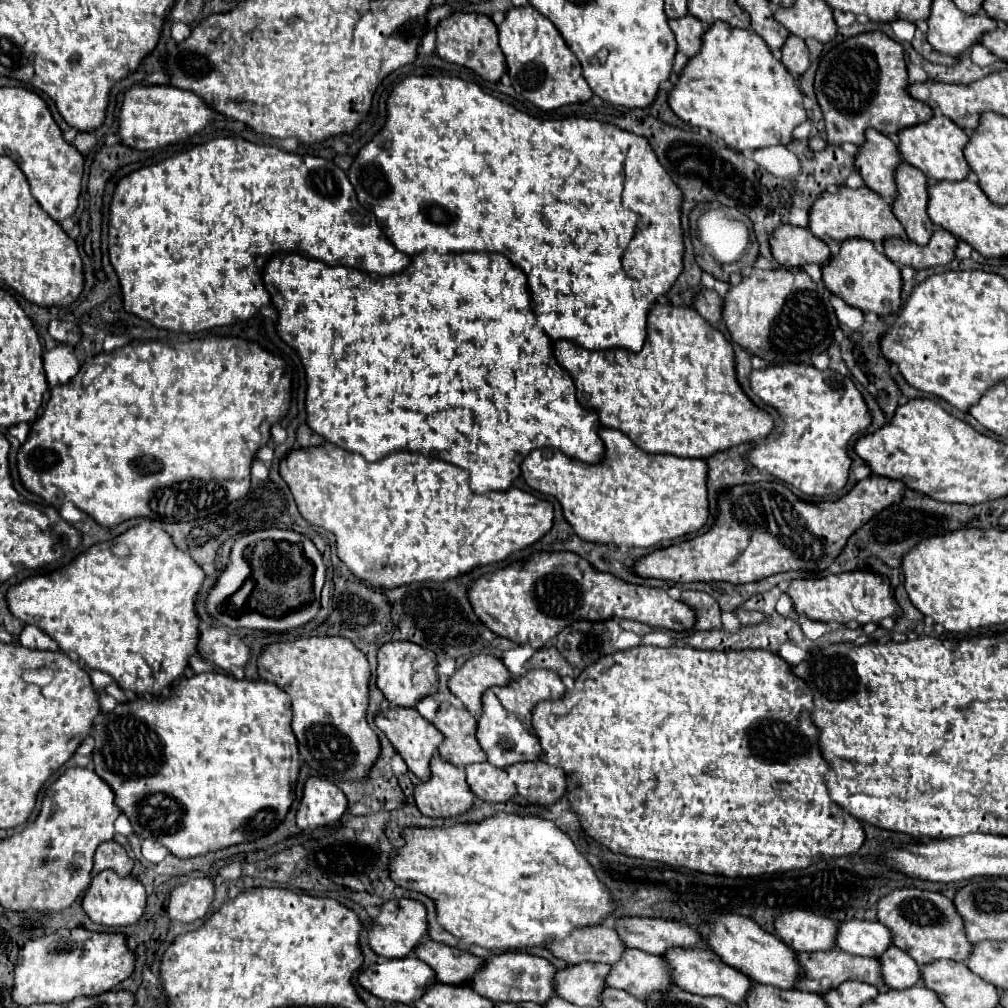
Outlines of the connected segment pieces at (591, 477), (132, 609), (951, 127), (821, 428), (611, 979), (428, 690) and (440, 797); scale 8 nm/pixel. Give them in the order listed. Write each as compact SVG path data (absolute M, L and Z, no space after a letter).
M599 428L599 438L605 444L605 456L599 464L573 460L555 448L533 450L521 462L521 476L527 486L541 494L555 496L561 504L565 520L581 540L627 548L649 548L661 540L675 540L689 532L697 532L707 522L709 510L705 488L705 460L677 458L673 454L647 454L637 448L623 432L611 428Z
M141 522L109 542L99 542L83 550L69 566L13 584L5 600L15 618L23 624L37 626L57 642L61 652L75 652L89 668L109 674L123 690L159 694L183 676L189 658L197 652L199 618L195 614L195 598L203 580L205 572L191 556L175 548L167 532Z
M939 110L933 112L933 118L923 124L915 124L909 128L903 128L899 134L897 148L905 162L919 168L929 180L963 180L969 174L969 166L963 158L963 146L967 144L967 134L957 128L947 116L943 116Z
M785 364L785 366L767 366L763 370L753 370L749 374L751 390L767 404L773 406L783 420L783 430L775 440L765 440L755 444L745 460L757 468L773 474L775 478L795 486L807 496L825 496L835 494L847 484L847 474L851 468L851 458L847 456L847 442L861 430L865 430L871 422L869 410L865 406L863 396L855 388L855 384L841 376L835 370L817 370L809 364Z
M625 948L621 958L611 964L605 984L609 988L625 990L637 998L645 998L649 992L673 986L669 980L669 968L661 956L633 948Z
M387 642L377 652L377 688L383 696L395 706L413 708L417 700L427 694L435 694L437 690L437 674L435 674L435 654L413 644L413 642Z
M433 756L429 762L431 778L413 788L415 806L431 818L447 818L467 812L473 806L473 792L465 784L465 770Z

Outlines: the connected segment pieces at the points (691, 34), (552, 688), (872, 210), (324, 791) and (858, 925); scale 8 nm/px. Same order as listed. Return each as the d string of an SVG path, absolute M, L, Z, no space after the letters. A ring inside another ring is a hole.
M683 16L677 20L669 20L669 28L675 34L677 50L681 50L687 58L695 56L701 48L701 34L705 32L703 24L695 16Z
M543 668L529 670L521 678L513 678L505 686L487 688L481 698L481 716L477 720L477 740L487 754L487 762L497 768L507 768L525 760L539 760L539 744L537 736L531 728L531 710L537 702L545 698L559 698L565 694L565 686L561 678Z
M841 186L837 192L823 192L809 210L809 230L823 242L827 242L833 248L837 248L847 238L865 238L875 244L881 244L887 236L901 238L905 230L901 228L901 222L893 216L891 204L887 204L879 194L869 190L867 186L861 186L857 190L849 186Z
M309 776L303 784L303 796L297 806L297 826L301 830L313 830L323 824L339 822L347 810L345 794L327 778Z
M845 920L837 926L837 948L855 956L877 958L889 948L889 928L869 920Z

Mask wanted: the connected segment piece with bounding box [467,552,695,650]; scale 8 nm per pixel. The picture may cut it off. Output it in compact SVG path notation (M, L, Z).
M561 552L537 554L537 558L531 562L533 564L519 564L517 560L501 570L477 576L467 590L467 598L477 618L491 632L515 644L527 644L539 650L573 620L599 622L611 618L629 618L649 624L651 628L667 628L677 632L693 628L693 610L687 604L669 598L661 588L627 584L613 574L593 570L587 560L583 572L573 554L571 558L563 558Z

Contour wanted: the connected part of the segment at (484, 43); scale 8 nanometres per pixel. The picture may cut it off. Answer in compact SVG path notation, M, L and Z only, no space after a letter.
M461 10L451 12L445 20L437 24L435 32L437 32L435 50L443 60L465 66L489 82L497 82L505 74L507 68L503 60L505 56L501 56L501 48L497 44L497 26L489 16L475 12L461 12Z

